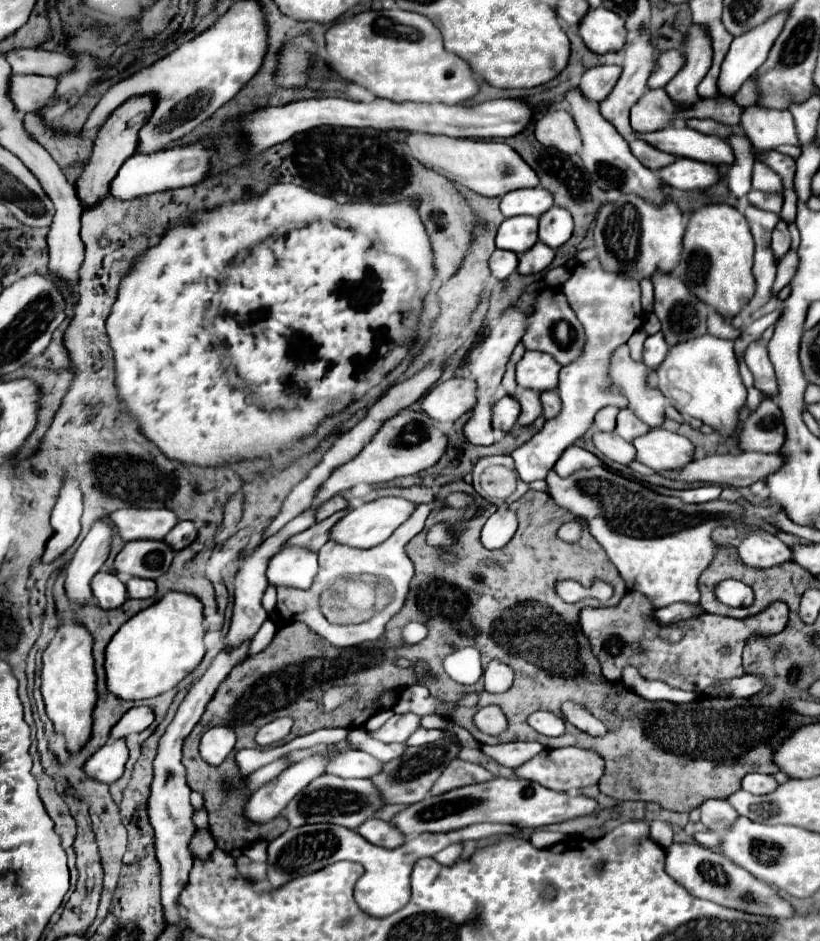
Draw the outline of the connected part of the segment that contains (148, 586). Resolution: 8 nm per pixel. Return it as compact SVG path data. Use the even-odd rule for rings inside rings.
M131 577L125 587L127 587L127 593L131 599L147 599L147 597L155 595L155 581L149 581L149 579Z

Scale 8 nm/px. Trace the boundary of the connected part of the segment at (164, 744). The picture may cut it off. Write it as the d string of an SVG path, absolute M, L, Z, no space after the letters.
M251 639L247 643L241 643L239 647L233 649L223 649L211 663L211 667L205 671L205 675L193 683L193 687L189 689L189 693L185 695L183 703L179 705L179 711L173 719L173 723L167 727L165 735L159 741L159 751L157 757L153 761L153 783L151 783L151 795L147 801L147 815L149 815L149 823L155 829L155 853L157 853L157 861L161 865L161 903L165 909L165 915L169 919L169 915L177 915L177 897L183 891L187 879L189 879L189 869L193 867L193 855L199 859L207 859L209 853L215 847L213 835L209 835L207 829L197 829L193 823L193 807L189 803L189 795L191 789L185 781L185 767L181 765L181 747L183 747L183 739L193 731L193 727L197 725L197 721L201 719L205 705L211 701L211 697L215 695L219 683L229 675L229 671L241 663L241 659L247 657Z

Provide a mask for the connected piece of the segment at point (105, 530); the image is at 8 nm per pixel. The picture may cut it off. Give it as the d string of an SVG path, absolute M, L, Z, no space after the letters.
M97 521L83 539L83 543L79 545L73 561L67 565L65 595L71 603L85 605L93 601L89 583L109 557L111 535L113 535L111 525L107 521Z

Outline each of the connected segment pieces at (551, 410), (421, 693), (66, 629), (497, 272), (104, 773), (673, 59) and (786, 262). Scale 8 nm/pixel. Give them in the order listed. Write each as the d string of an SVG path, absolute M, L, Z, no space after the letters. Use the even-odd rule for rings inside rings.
M549 391L549 393L541 393L541 403L543 403L543 417L555 419L561 413L561 399L557 395L557 391Z
M415 683L406 687L393 707L396 714L414 713L415 715L431 715L431 713L441 713L449 715L453 705L441 703L429 695L429 689L425 683Z
M67 623L57 629L55 637L43 653L41 695L45 701L47 715L55 725L55 731L61 733L67 741L69 753L79 753L89 743L93 731L93 709L97 703L97 689L91 645L93 639L85 631L85 627Z
M495 249L495 253L491 255L489 259L489 269L491 269L491 275L499 281L507 279L515 269L517 269L517 255L513 251L501 251L501 249Z
M121 739L101 747L85 765L85 773L109 785L123 775L125 763L127 763L127 745L125 745L125 739Z
M671 49L671 51L661 53L655 61L657 63L655 63L653 71L651 71L653 75L647 81L647 87L649 89L665 87L677 75L677 71L681 69L681 63L683 63L683 53L677 51L677 49Z
M789 251L789 253L785 255L785 259L781 259L779 265L777 265L777 277L775 277L771 295L777 295L777 293L789 283L789 279L793 277L795 267L797 267L797 253L795 253L795 251Z

